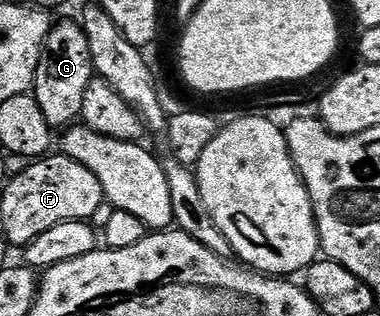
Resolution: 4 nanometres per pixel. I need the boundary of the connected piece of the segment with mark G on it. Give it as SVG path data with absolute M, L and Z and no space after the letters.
M57 20L44 40L44 50L36 68L34 96L40 102L42 115L54 131L64 131L80 121L82 95L94 80L90 43L84 34L83 24L76 21Z

